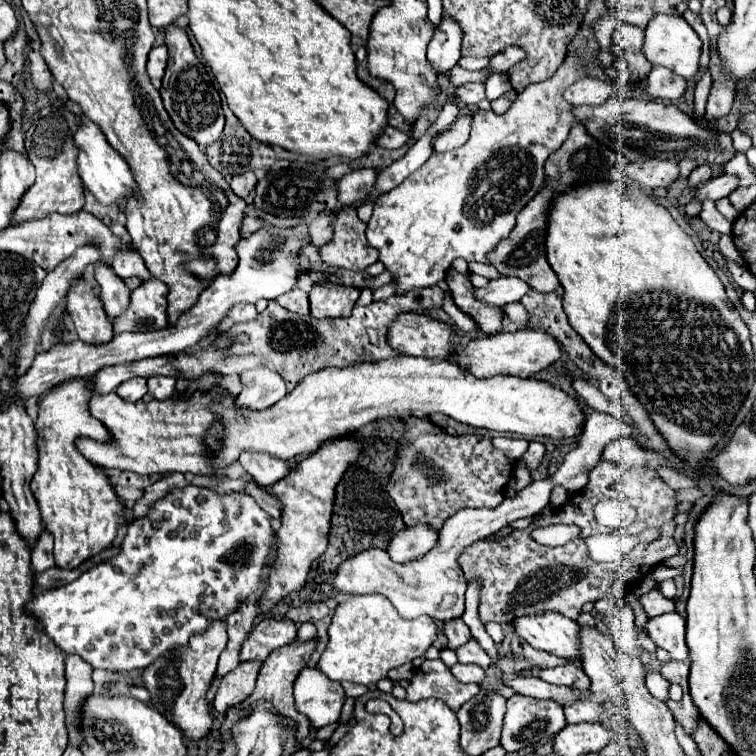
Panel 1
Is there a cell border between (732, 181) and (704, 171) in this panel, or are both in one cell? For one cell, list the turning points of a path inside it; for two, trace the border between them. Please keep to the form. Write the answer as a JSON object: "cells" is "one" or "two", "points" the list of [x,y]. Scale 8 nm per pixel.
{"cells":"two","points":[[695,191],[699,187],[701,187],[701,185],[704,185],[706,182],[708,182],[708,180],[711,180],[713,178]]}

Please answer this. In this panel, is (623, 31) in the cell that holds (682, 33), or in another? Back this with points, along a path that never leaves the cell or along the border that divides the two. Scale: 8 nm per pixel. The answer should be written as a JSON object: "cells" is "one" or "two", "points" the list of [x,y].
{"cells":"two","points":[[645,29],[645,36],[643,41],[643,55],[646,56],[648,62],[650,62],[650,64],[653,67]]}

